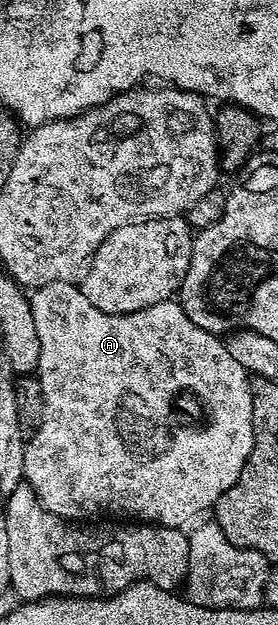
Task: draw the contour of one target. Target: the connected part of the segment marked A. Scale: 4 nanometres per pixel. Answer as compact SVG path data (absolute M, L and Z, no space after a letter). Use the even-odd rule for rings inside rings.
M53 281L47 285L37 286L29 294L30 306L32 307L32 319L36 319L36 331L40 335L40 363L36 370L36 375L40 379L40 387L44 391L44 423L40 423L38 429L33 430L32 436L27 440L26 450L24 451L24 471L26 472L25 480L34 488L38 496L38 502L48 511L52 511L57 517L64 517L67 521L75 523L81 522L81 517L102 517L98 519L106 519L109 513L118 513L122 509L123 518L129 519L134 523L149 523L151 525L161 525L163 527L186 527L195 519L201 518L202 512L213 510L214 504L220 499L220 495L224 495L224 491L228 491L228 487L232 487L232 483L236 483L236 479L240 479L240 471L244 467L244 463L248 459L248 455L252 451L252 443L254 442L254 432L252 431L252 395L250 394L251 374L247 373L244 367L240 367L240 363L236 363L236 359L232 359L232 355L228 351L225 340L221 336L204 331L204 327L196 327L196 323L192 323L192 319L188 319L188 315L182 310L181 304L177 300L161 301L160 303L152 303L152 307L144 307L135 313L105 313L96 307L93 303L88 303L88 299L82 294L81 288L73 281ZM177 393L195 393L202 400L202 405L206 408L206 413L210 418L206 421L203 429L185 429L182 425L174 422L174 396Z

